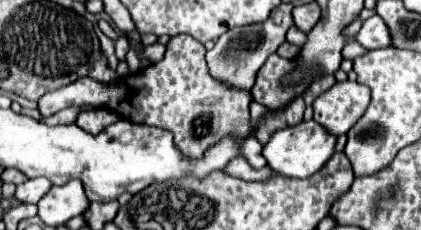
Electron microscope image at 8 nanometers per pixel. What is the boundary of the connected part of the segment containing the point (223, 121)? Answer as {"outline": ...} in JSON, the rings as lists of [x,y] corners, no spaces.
{"outline":[[[178,34],[168,40],[166,54],[160,62],[118,78],[112,84],[102,84],[92,78],[78,78],[68,86],[44,94],[38,100],[38,108],[44,116],[52,116],[72,106],[106,108],[136,124],[168,128],[174,134],[174,142],[186,156],[200,158],[210,144],[218,142],[228,132],[240,136],[250,132],[248,104],[252,102],[252,92],[242,92],[240,88],[222,84],[222,80],[214,80],[206,68],[204,56],[206,48],[202,42],[194,40],[192,36]]]}

